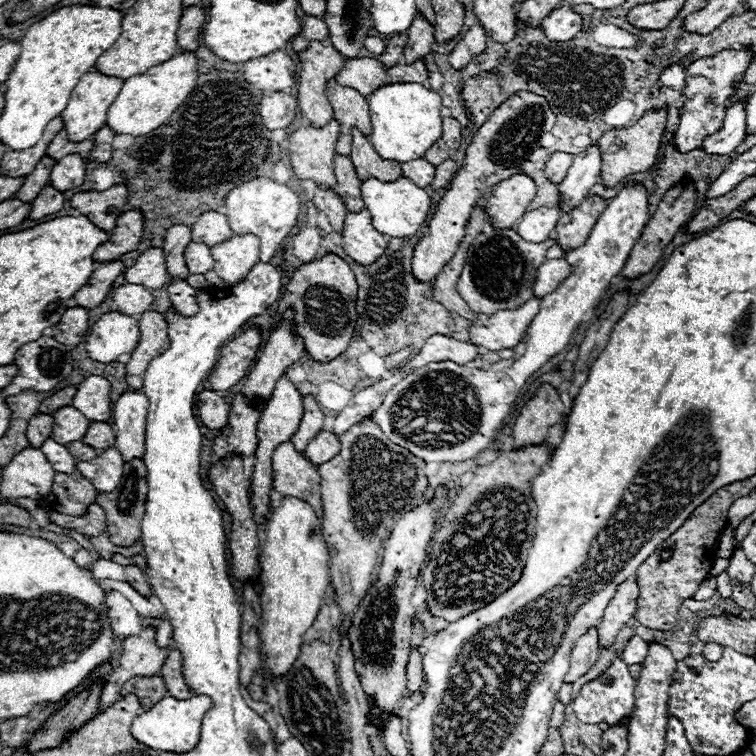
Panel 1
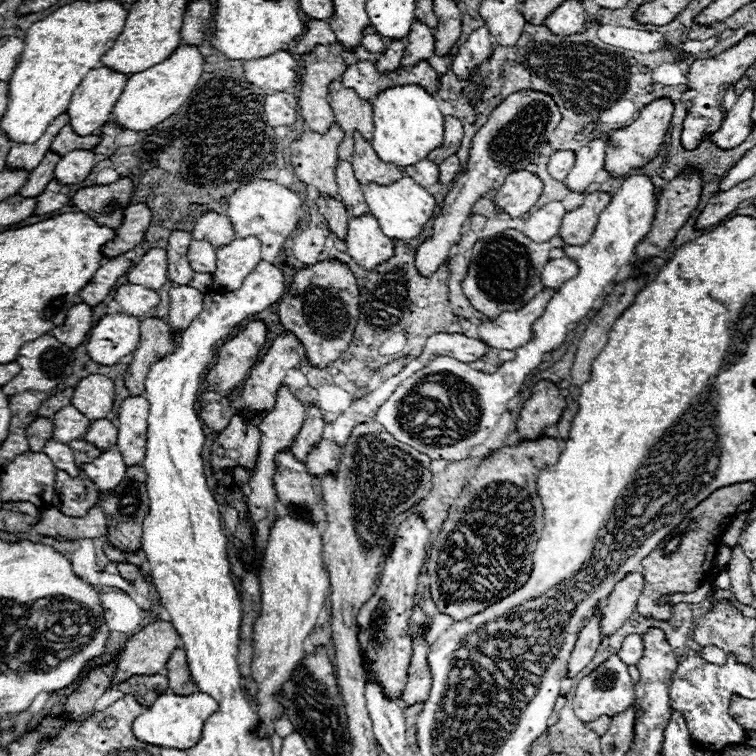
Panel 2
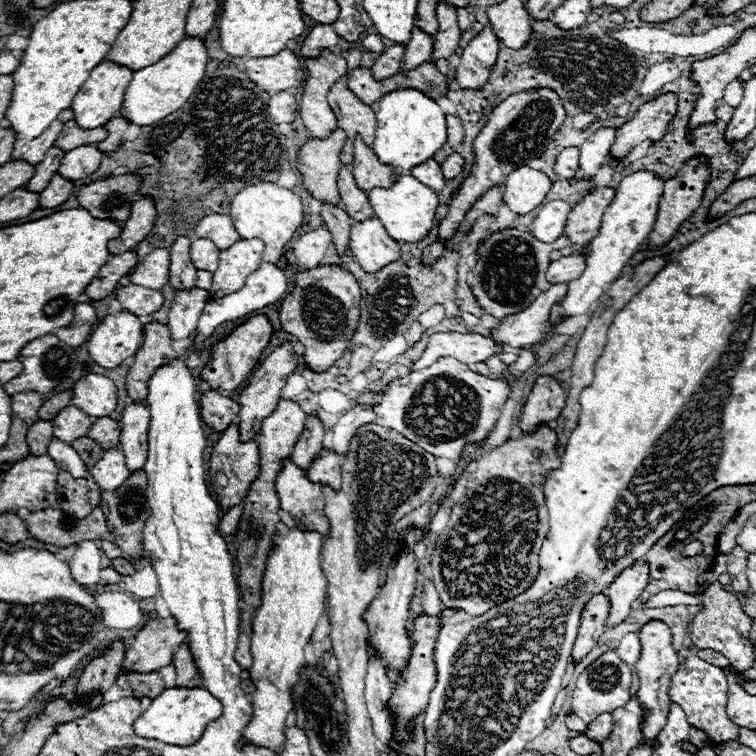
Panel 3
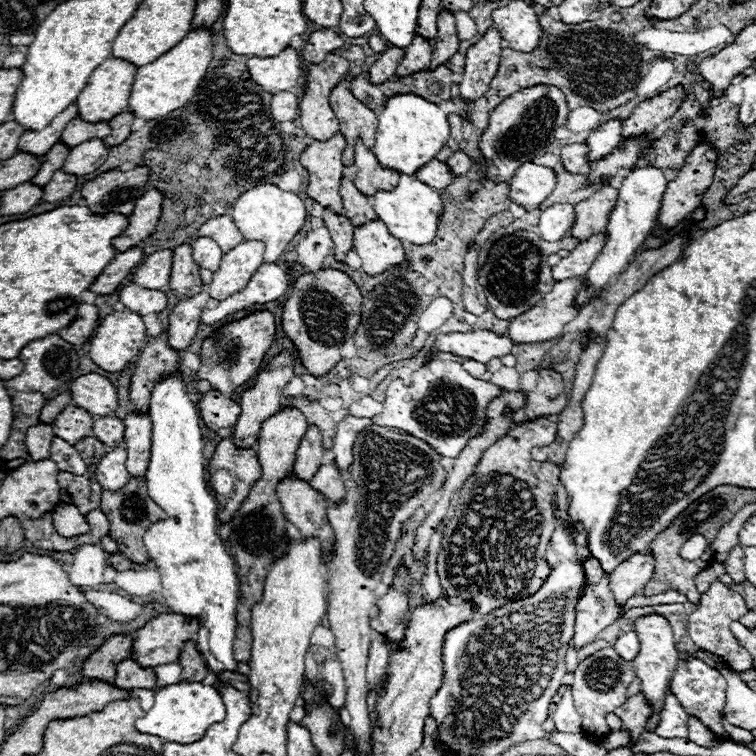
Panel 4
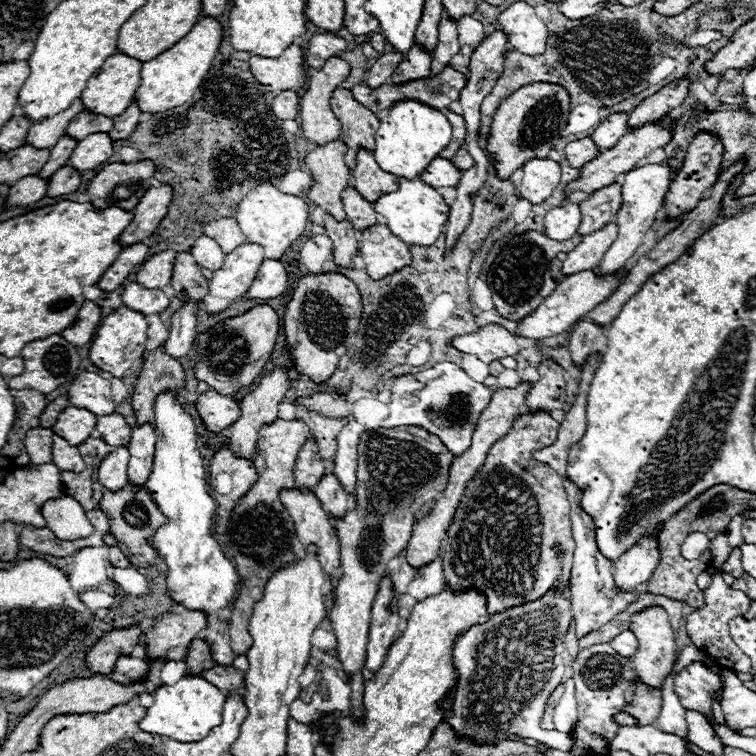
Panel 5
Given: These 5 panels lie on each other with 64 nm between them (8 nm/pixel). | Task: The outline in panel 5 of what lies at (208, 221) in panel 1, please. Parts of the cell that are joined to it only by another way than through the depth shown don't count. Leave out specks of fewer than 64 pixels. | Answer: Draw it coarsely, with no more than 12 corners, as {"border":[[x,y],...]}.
{"border":[[234,218],[212,220],[204,234],[228,254],[248,242]]}

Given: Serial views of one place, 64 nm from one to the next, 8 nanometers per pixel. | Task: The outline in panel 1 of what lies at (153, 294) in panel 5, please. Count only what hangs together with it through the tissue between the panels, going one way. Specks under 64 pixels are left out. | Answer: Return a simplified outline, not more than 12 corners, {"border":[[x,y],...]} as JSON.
{"border":[[124,284],[114,290],[118,312],[128,316],[150,310],[152,292]]}

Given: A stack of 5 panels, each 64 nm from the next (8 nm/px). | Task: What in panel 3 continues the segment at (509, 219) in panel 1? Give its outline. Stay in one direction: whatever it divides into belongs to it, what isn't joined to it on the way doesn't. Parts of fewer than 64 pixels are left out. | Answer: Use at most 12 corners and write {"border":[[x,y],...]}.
{"border":[[520,166],[508,174],[502,200],[516,216],[544,200],[546,174]]}

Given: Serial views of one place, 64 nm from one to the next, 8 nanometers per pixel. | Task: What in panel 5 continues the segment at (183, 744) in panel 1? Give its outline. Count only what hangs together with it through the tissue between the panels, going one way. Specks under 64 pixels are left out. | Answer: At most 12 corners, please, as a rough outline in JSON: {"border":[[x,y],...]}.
{"border":[[184,676],[154,692],[140,730],[198,742],[222,722],[226,696]]}

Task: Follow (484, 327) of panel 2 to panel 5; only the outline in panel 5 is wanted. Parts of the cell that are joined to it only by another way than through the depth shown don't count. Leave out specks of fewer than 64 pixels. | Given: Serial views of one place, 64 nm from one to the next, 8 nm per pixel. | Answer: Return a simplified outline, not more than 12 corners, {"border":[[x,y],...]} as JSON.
{"border":[[592,270],[568,276],[516,336],[544,340],[566,332],[616,290],[622,276]]}

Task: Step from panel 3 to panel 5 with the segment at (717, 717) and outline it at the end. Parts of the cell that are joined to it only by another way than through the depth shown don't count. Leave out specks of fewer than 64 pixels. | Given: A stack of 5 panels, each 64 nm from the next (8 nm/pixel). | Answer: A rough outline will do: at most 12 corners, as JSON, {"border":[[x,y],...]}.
{"border":[[702,662],[674,678],[686,710],[712,716],[722,678]]}

